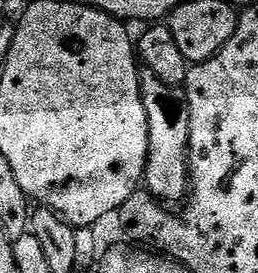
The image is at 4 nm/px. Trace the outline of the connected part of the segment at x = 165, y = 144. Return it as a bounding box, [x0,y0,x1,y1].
[138,68,190,207]

